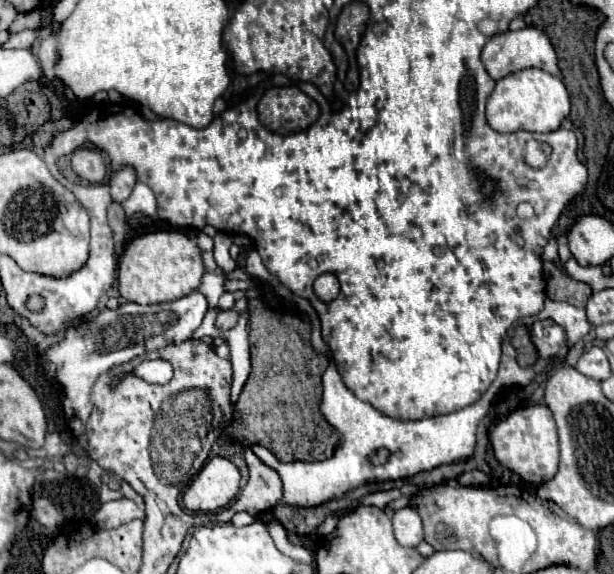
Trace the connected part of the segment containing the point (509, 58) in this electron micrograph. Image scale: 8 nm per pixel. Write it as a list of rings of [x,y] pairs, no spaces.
[[[525,27],[525,29],[519,29],[519,31],[507,31],[507,33],[497,33],[493,35],[487,45],[483,47],[483,53],[481,53],[481,61],[487,69],[487,73],[497,81],[509,73],[515,73],[515,71],[521,71],[521,69],[529,69],[529,67],[537,67],[537,69],[543,69],[551,75],[561,75],[559,67],[557,67],[557,55],[551,47],[551,41],[549,37],[535,29],[535,27]]]

